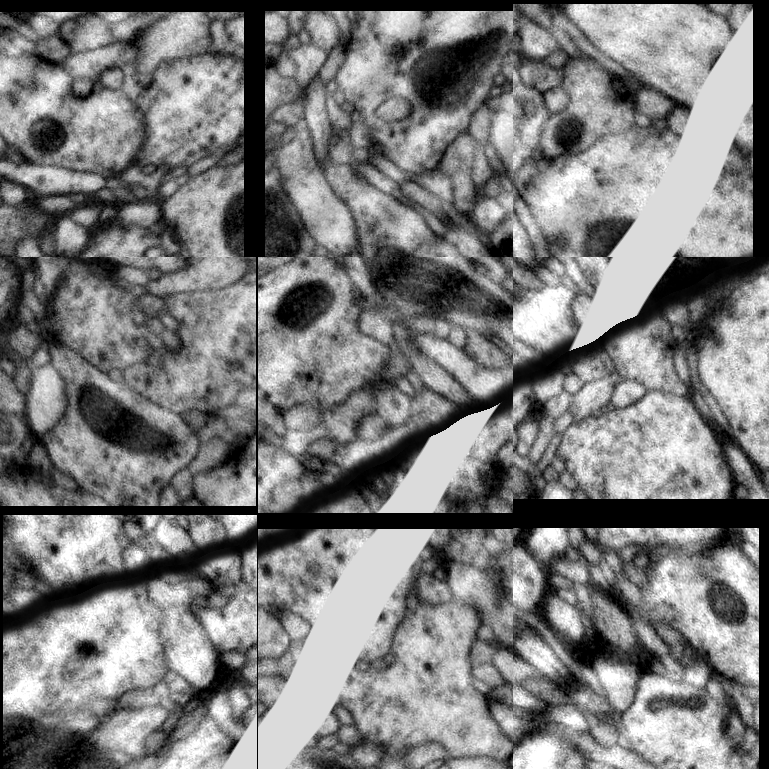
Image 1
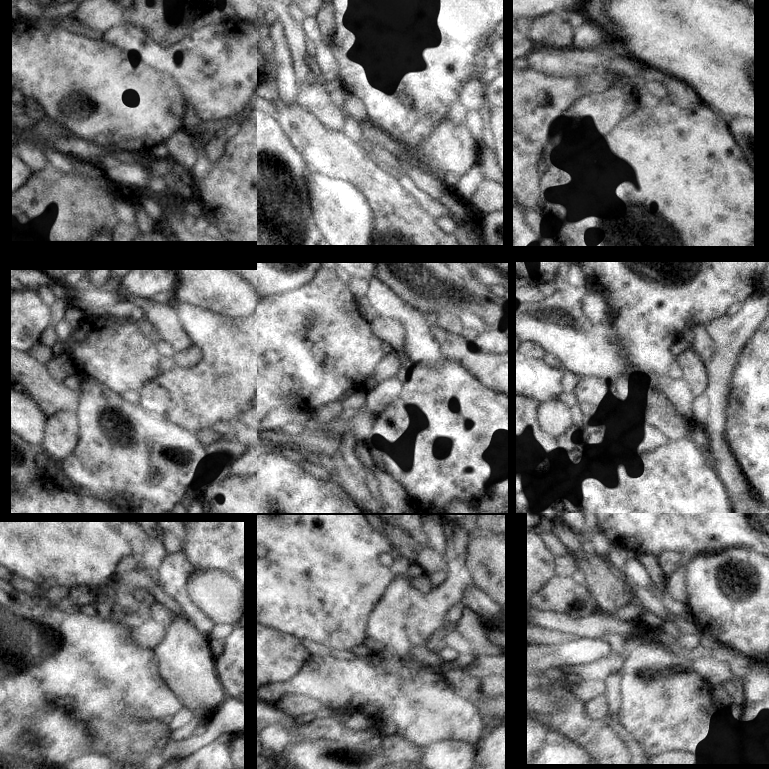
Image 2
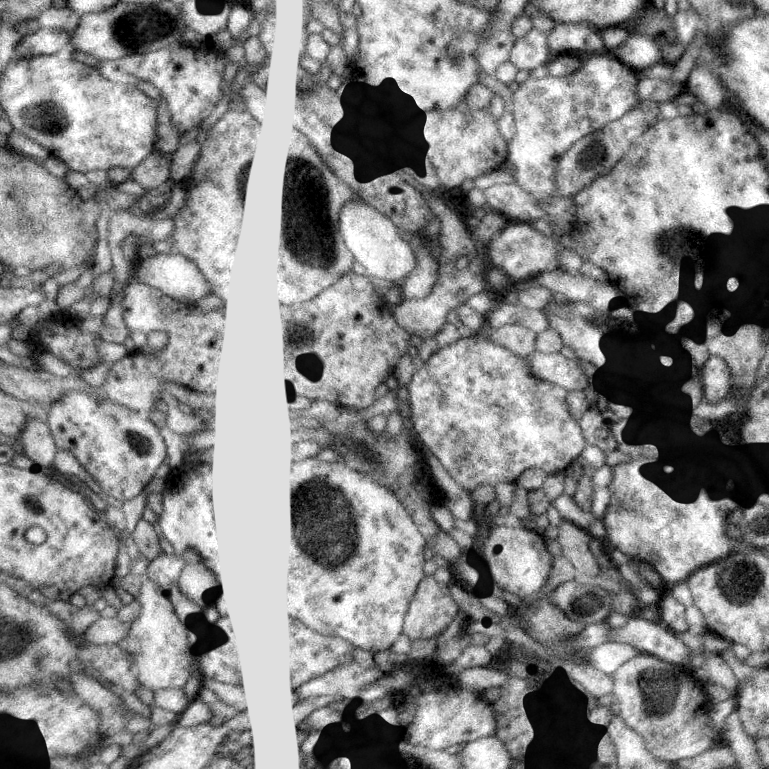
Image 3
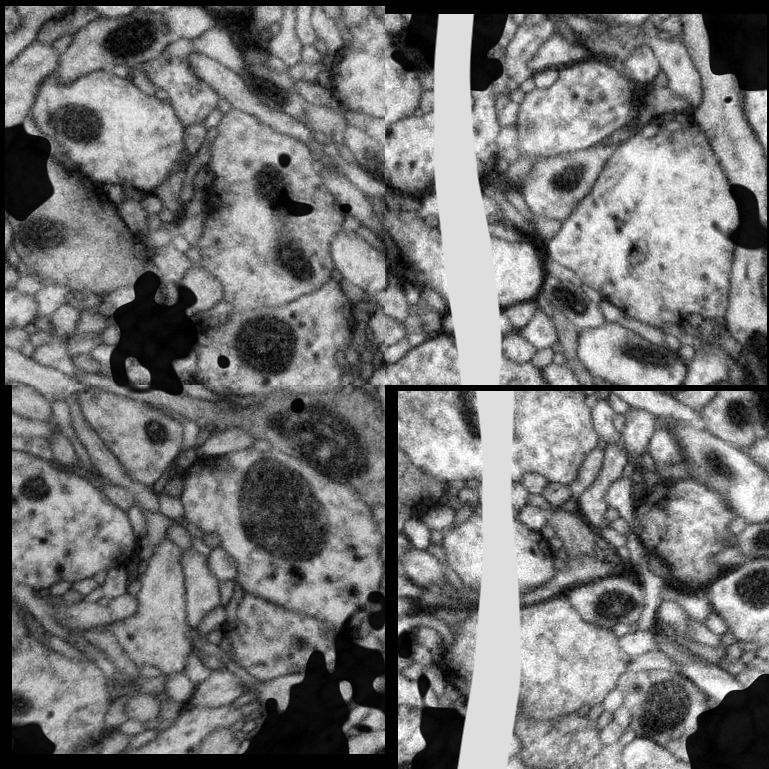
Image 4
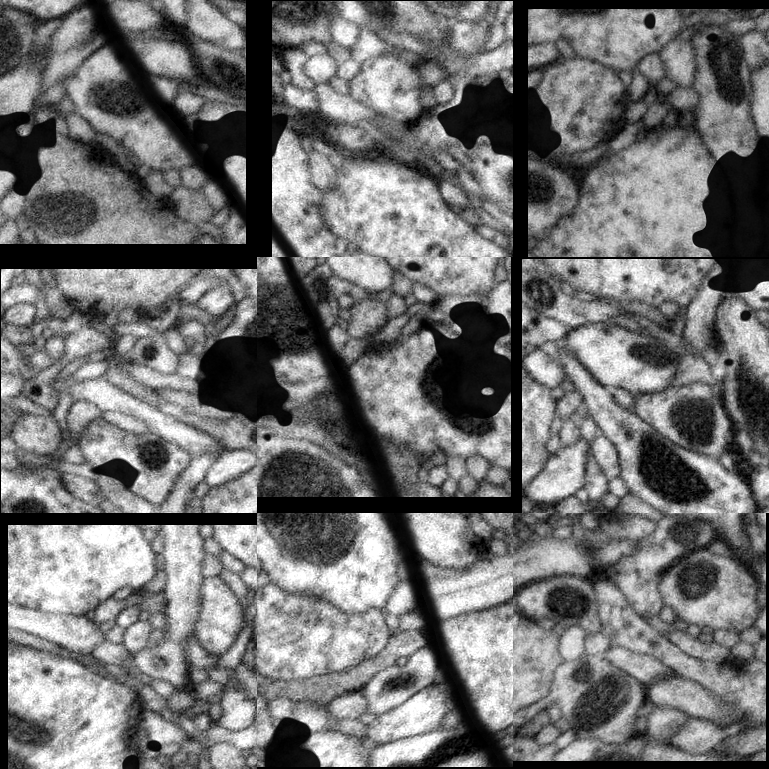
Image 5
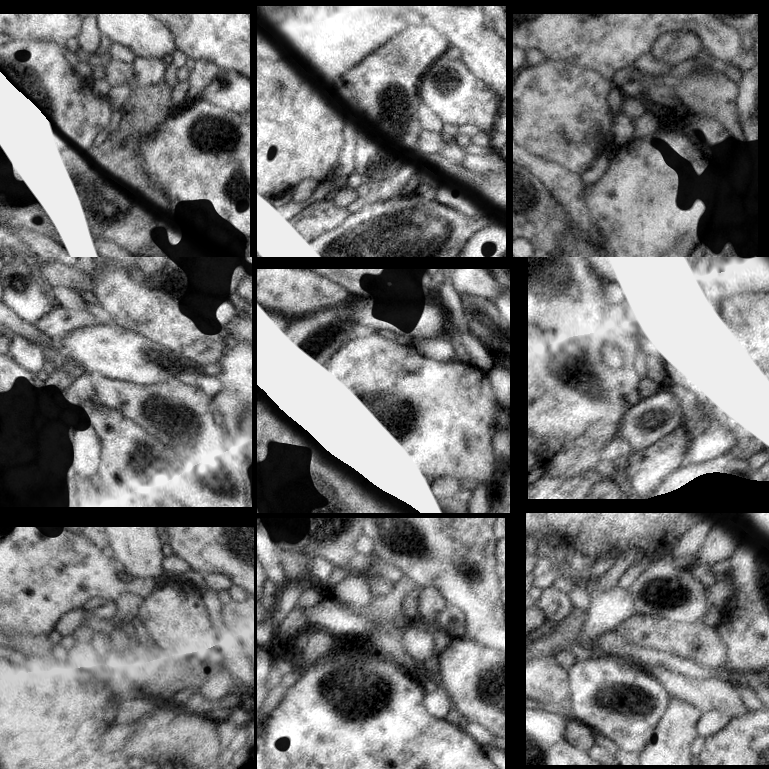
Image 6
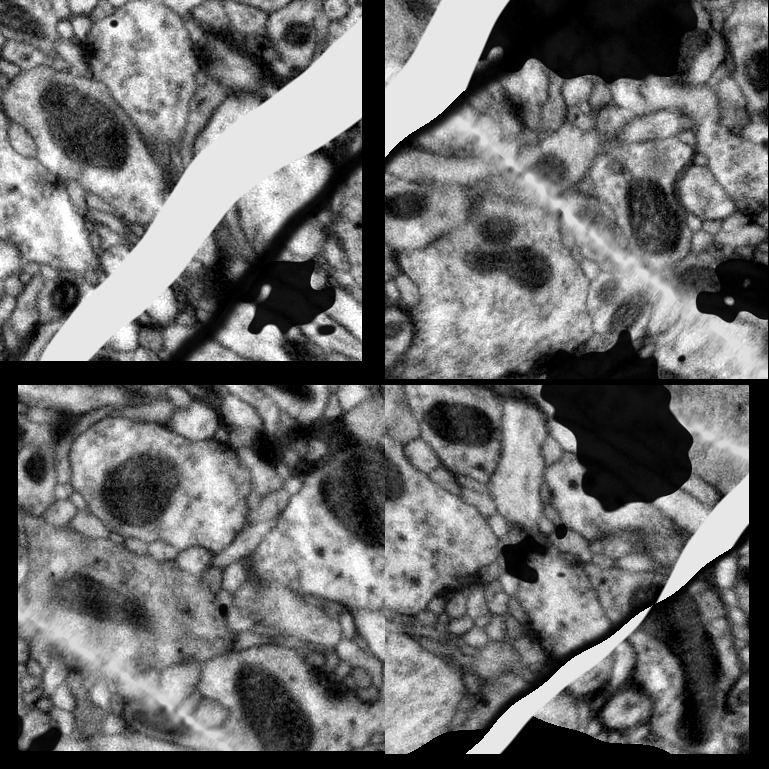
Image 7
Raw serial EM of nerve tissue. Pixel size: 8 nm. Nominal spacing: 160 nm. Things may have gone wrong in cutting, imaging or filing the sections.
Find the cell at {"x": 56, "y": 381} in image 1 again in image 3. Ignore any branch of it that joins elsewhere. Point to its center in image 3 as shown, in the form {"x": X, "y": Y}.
{"x": 40, "y": 440}

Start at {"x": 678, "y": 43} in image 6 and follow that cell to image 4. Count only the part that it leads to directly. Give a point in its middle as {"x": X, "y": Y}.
{"x": 674, "y": 57}

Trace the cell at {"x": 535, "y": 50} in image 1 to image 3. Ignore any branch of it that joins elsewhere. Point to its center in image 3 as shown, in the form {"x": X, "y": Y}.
{"x": 567, "y": 39}

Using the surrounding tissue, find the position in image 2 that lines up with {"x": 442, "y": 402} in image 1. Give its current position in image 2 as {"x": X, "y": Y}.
{"x": 442, "y": 393}

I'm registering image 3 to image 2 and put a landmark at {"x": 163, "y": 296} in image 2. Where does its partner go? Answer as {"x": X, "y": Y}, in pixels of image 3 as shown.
{"x": 122, "y": 283}

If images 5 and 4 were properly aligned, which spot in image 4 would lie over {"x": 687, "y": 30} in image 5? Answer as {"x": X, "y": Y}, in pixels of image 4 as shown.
{"x": 689, "y": 31}

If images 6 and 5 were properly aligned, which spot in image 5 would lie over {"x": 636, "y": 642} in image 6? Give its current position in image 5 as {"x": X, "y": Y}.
{"x": 134, "y": 400}

